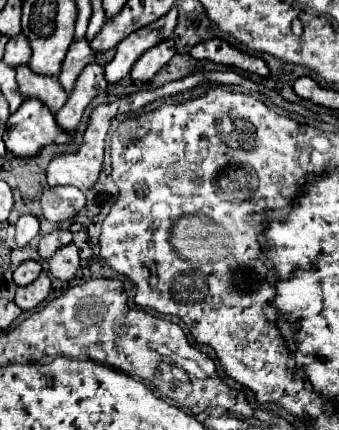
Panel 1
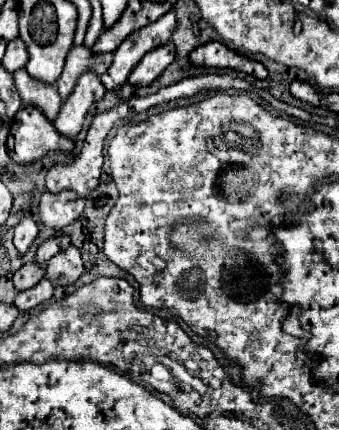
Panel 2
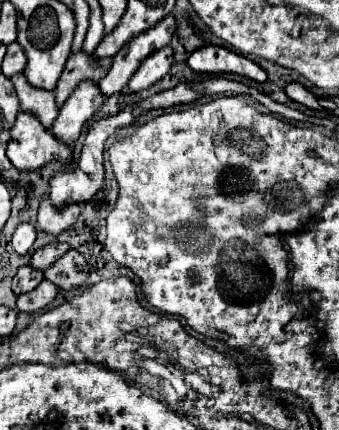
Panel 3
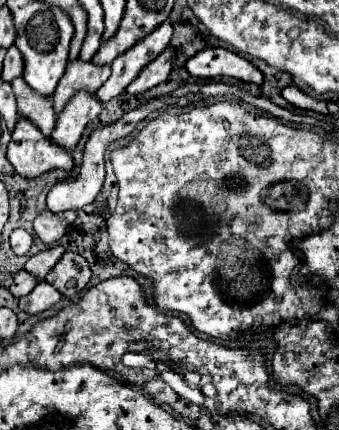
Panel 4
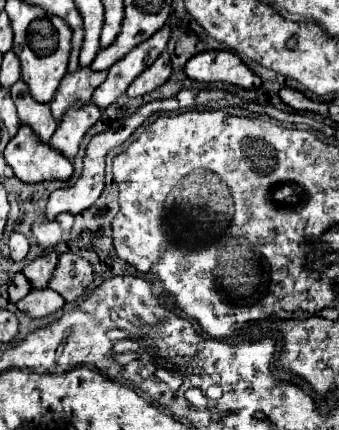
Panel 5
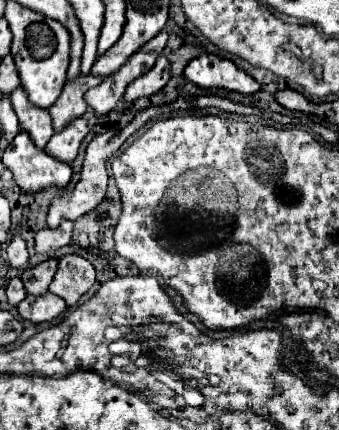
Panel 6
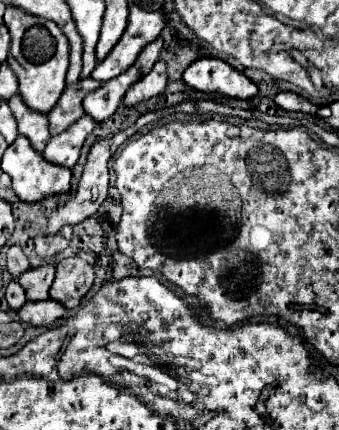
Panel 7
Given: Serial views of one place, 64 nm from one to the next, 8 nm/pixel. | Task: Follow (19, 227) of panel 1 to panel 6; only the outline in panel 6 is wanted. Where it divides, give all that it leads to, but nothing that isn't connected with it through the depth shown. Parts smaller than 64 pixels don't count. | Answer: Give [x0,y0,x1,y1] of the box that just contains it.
[8,236,28,268]

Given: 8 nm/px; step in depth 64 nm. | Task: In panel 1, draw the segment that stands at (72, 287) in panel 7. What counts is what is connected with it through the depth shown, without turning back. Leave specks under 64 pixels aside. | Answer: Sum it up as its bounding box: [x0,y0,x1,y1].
[48,244,80,280]

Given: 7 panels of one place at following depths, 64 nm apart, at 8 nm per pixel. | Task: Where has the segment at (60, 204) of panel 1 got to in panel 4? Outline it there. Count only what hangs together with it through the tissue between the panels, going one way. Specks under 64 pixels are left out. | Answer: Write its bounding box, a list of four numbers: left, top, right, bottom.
[34,210,76,244]

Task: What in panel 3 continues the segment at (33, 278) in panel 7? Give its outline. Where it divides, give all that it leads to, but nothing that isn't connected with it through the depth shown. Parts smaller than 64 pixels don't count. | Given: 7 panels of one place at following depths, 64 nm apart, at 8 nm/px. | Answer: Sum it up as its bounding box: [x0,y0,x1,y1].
[30,242,70,270]

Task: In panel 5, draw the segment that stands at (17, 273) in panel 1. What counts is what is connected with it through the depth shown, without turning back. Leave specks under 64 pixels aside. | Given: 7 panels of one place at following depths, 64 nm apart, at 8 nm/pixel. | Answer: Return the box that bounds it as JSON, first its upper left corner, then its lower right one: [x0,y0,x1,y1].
[8,272,32,302]

